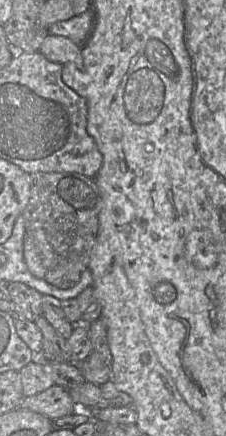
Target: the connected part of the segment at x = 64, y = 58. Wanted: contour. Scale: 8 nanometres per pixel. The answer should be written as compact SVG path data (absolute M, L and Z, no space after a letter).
M49 34L41 44L39 52L51 62L62 65L73 63L76 68L85 71L81 47L67 37Z

